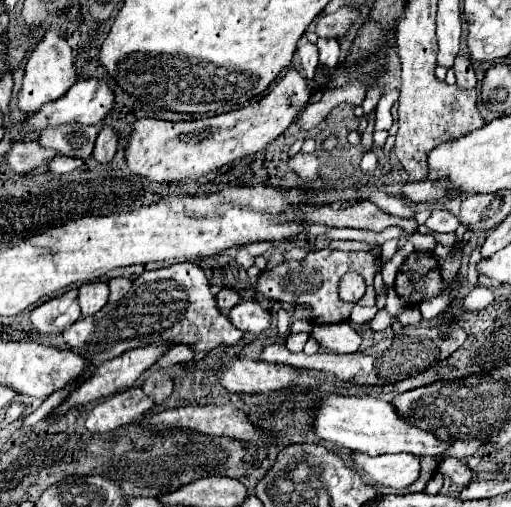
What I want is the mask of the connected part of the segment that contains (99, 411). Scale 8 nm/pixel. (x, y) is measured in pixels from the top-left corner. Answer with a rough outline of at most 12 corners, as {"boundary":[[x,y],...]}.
{"boundary":[[132,387],[98,403],[86,429],[108,433],[136,421],[154,401]]}

